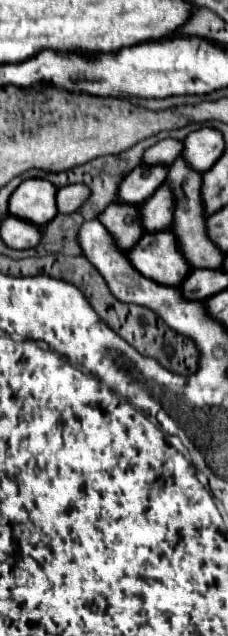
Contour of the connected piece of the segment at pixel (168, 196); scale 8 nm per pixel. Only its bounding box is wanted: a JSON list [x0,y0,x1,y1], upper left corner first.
[140,184,174,232]

